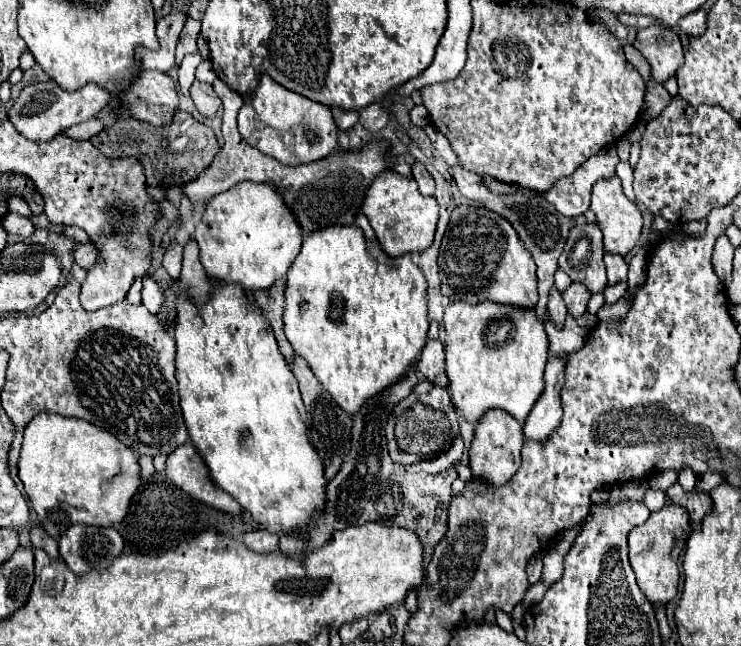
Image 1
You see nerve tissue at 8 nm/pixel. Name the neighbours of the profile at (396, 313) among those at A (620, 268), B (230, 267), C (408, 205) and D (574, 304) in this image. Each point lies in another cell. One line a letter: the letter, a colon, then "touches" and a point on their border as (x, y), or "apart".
A: apart
B: touches (294, 259)
C: touches (389, 256)
D: apart

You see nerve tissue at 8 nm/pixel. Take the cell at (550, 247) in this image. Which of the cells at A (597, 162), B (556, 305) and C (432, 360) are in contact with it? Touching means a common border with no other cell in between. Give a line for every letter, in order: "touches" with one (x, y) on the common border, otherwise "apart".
A: touches (557, 208)
B: touches (549, 290)
C: apart

